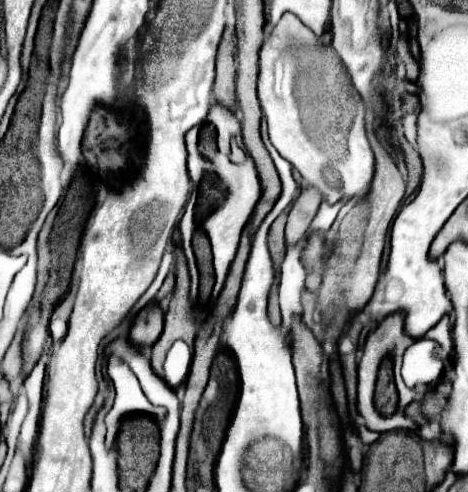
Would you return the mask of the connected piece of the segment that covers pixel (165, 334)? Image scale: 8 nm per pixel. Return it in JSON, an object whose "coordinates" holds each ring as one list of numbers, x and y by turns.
{"coordinates":[[173,232,173,244,175,244,175,290,169,300,169,308,165,312,165,326,159,336,159,340,153,344,151,352,151,364,153,370,163,378,163,362,165,354,171,348,175,340,185,340,189,346,193,346,195,332,197,332,197,320,191,310,189,302,189,272,187,272,187,260,181,248,181,232]]}

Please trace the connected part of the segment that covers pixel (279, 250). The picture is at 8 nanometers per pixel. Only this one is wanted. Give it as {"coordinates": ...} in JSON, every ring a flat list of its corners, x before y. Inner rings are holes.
{"coordinates":[[287,210,283,214,279,214,279,218,271,224,271,230,269,230,269,254,271,254,275,270,279,270,279,262,283,260,283,250,285,250,283,230,285,230,285,222,287,222]]}

